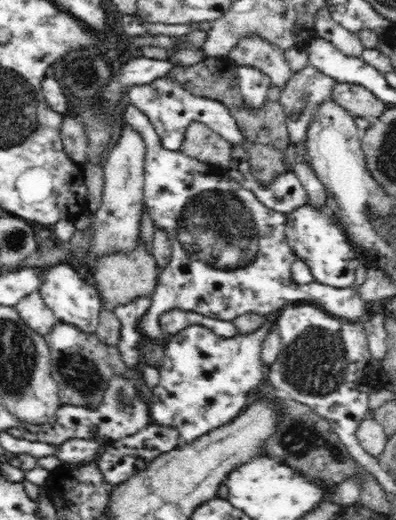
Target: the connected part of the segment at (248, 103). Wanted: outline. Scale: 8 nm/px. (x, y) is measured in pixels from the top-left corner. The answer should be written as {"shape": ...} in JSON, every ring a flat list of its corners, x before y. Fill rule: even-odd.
{"shape":[[237,66,237,77,245,107,250,110,264,107,267,100,267,91,271,85,269,76,256,68]]}

